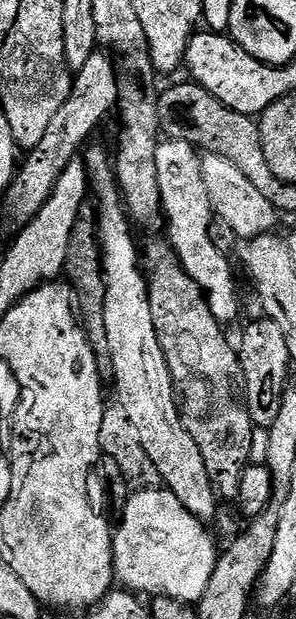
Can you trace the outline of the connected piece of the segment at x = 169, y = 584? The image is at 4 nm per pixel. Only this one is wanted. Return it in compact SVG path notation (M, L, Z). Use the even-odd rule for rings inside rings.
M166 487L159 489L143 489L140 493L132 492L127 498L127 505L121 511L123 517L119 526L113 529L113 567L116 582L124 590L136 595L151 593L152 598L173 597L184 603L197 603L205 595L209 587L209 579L215 570L216 561L220 560L220 550L215 550L215 541L204 522L198 521L185 507L181 507L181 499L173 495Z

